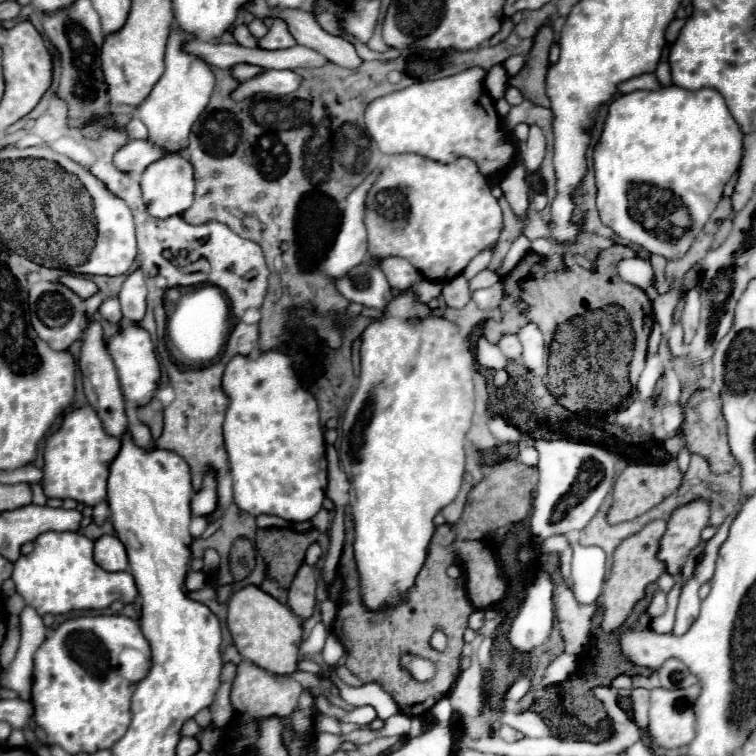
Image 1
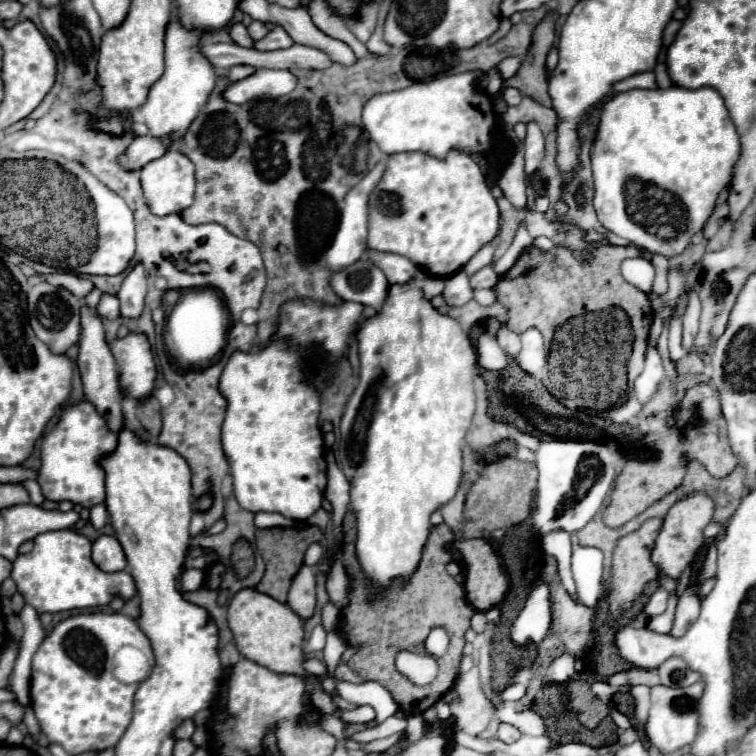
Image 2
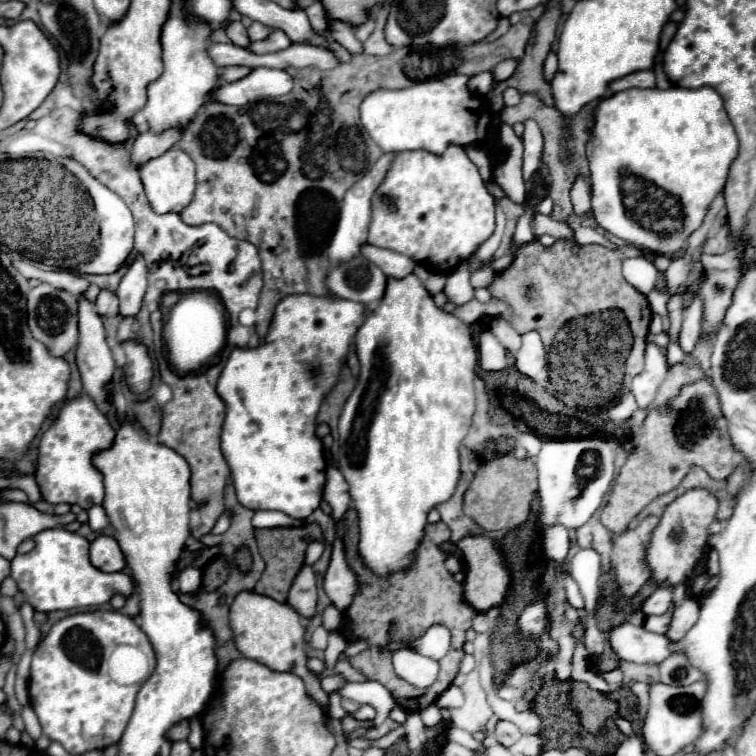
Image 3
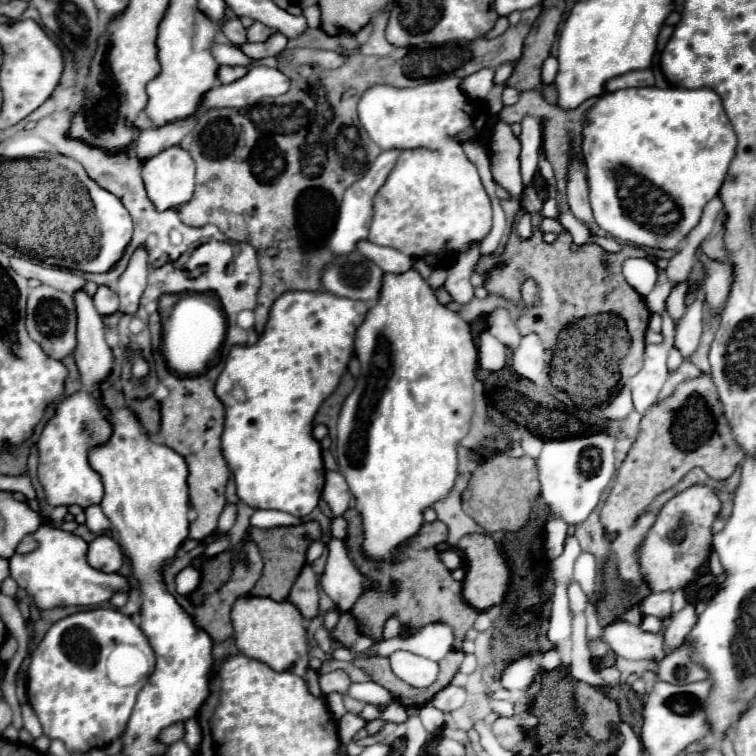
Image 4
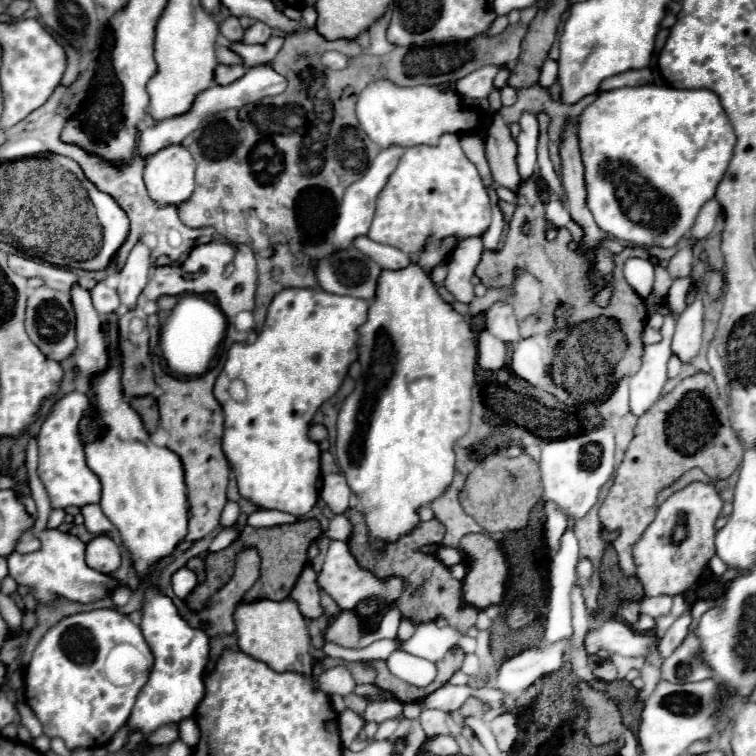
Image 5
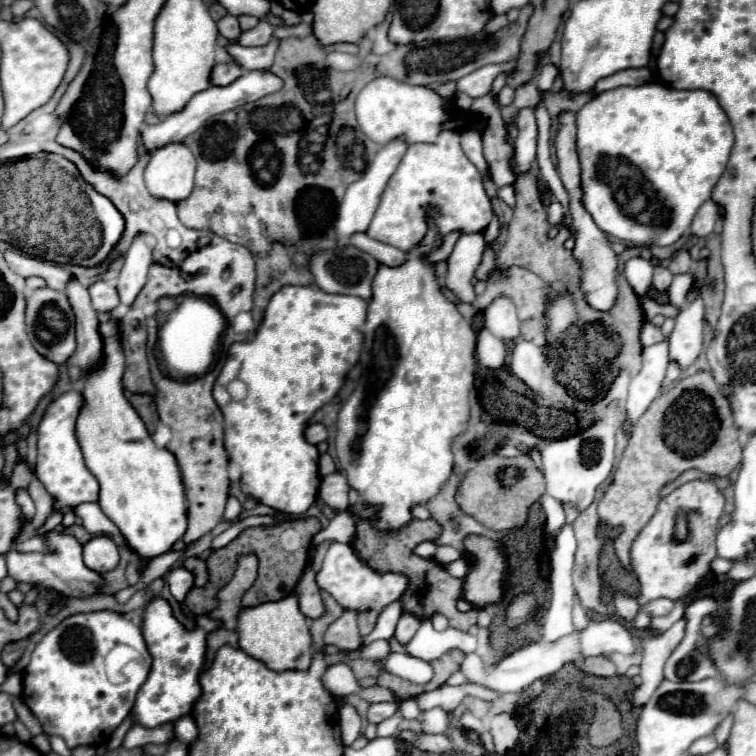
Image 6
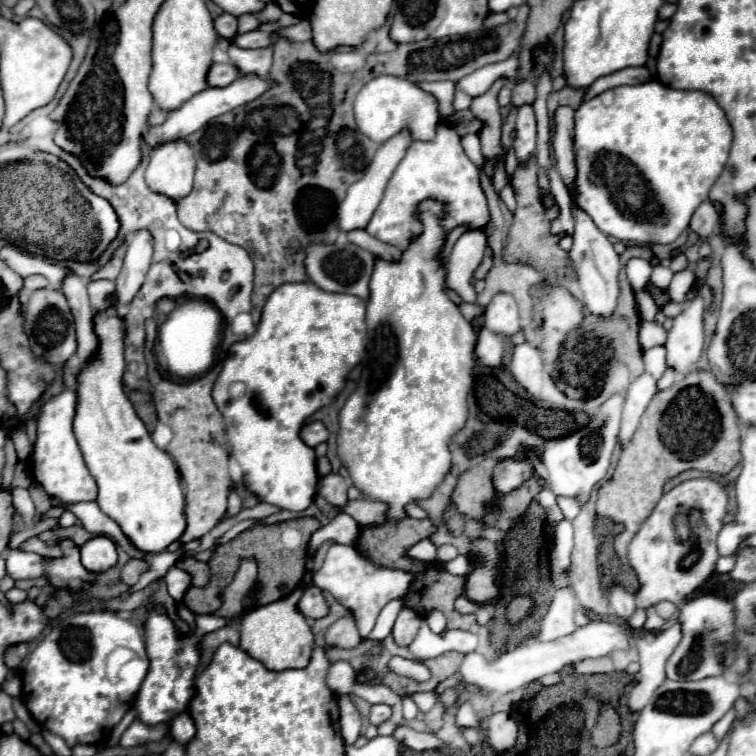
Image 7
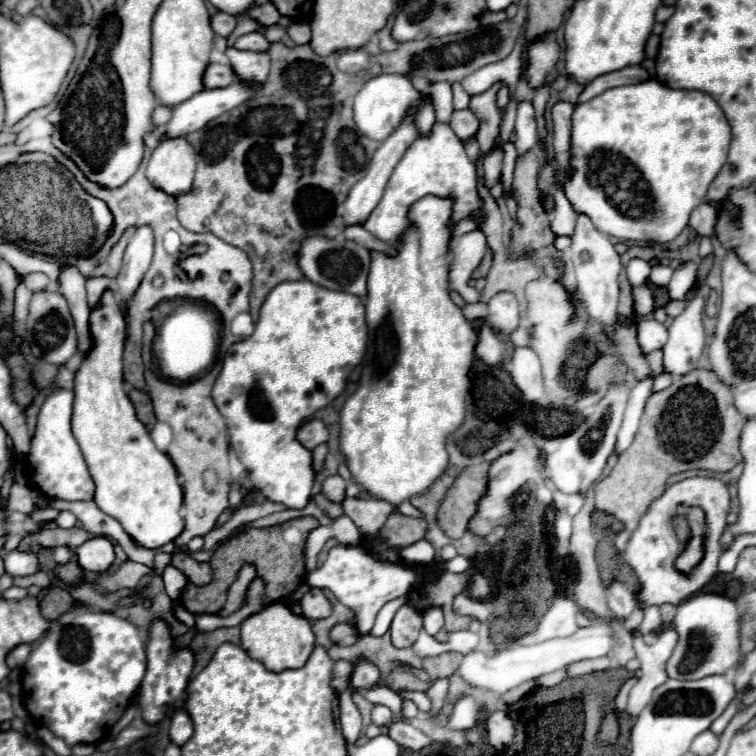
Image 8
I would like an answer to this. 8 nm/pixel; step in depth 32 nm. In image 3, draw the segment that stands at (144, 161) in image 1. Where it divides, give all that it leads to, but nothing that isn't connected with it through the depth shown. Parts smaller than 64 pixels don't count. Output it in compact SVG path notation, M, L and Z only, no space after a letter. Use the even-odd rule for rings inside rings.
M166 130L162 134L152 134L152 132L144 132L138 134L132 146L132 164L142 166L148 160L162 156L168 148L172 148L182 136L182 130Z

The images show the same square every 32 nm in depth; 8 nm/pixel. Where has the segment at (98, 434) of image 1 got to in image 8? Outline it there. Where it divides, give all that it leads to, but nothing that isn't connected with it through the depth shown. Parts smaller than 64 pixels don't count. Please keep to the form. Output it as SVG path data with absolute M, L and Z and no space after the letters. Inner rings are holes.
M59 389L44 400L38 414L36 434L32 438L32 450L26 460L32 466L32 486L44 490L46 496L60 500L92 500L94 480L88 472L80 446L76 444L76 438L70 428L72 406L74 406L72 390Z

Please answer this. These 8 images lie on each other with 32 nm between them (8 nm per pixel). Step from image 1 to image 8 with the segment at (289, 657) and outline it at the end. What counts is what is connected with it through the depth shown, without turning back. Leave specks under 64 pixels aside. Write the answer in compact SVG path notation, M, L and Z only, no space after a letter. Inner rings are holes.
M302 584L287 600L282 602L272 602L264 606L260 612L250 614L242 624L240 624L240 638L242 638L242 648L258 662L262 662L268 670L272 672L282 672L288 668L302 668L314 648L314 634L310 622L292 612L290 601L299 601L306 592L310 590L307 584Z

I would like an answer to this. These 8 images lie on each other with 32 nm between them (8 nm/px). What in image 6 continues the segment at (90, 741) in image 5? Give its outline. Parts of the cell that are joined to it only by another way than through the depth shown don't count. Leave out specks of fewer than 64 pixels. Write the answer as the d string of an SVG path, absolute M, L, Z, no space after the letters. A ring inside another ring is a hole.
M112 610L74 614L52 628L34 648L30 664L24 670L22 700L40 720L44 734L64 738L68 748L104 746L120 722L130 714L148 670L150 654L140 626ZM118 644L128 644L144 656L144 668L138 680L122 684L112 684L108 680L106 656Z

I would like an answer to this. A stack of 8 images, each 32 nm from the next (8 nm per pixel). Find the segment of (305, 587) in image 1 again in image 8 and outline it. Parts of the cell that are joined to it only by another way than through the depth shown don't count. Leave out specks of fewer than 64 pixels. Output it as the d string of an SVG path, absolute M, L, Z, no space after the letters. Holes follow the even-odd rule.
M310 588L302 598L300 598L300 608L304 618L308 620L318 620L318 618L326 618L332 614L332 606L326 600L324 592L320 588Z

